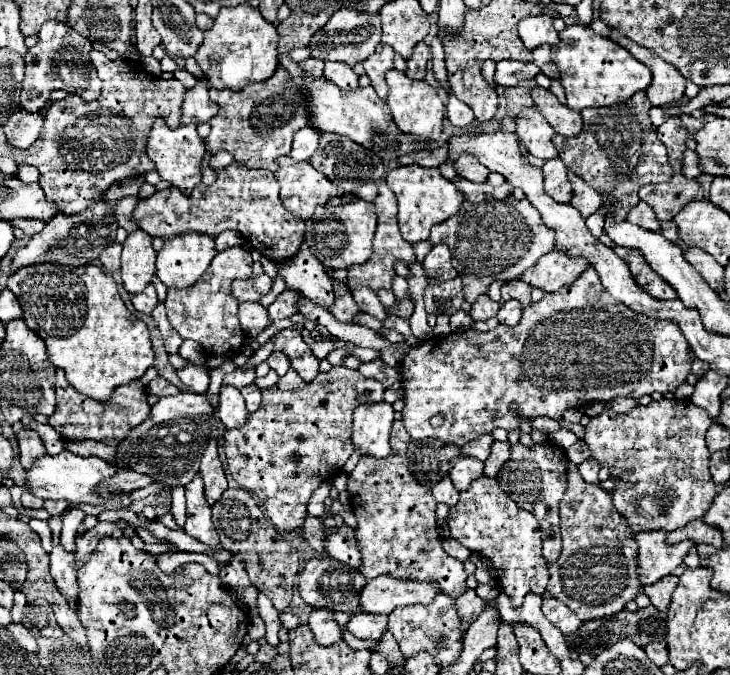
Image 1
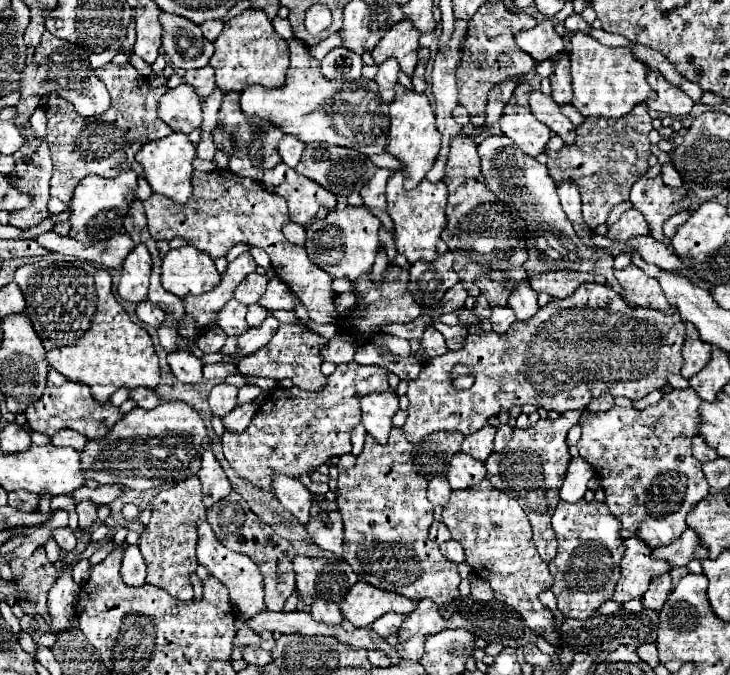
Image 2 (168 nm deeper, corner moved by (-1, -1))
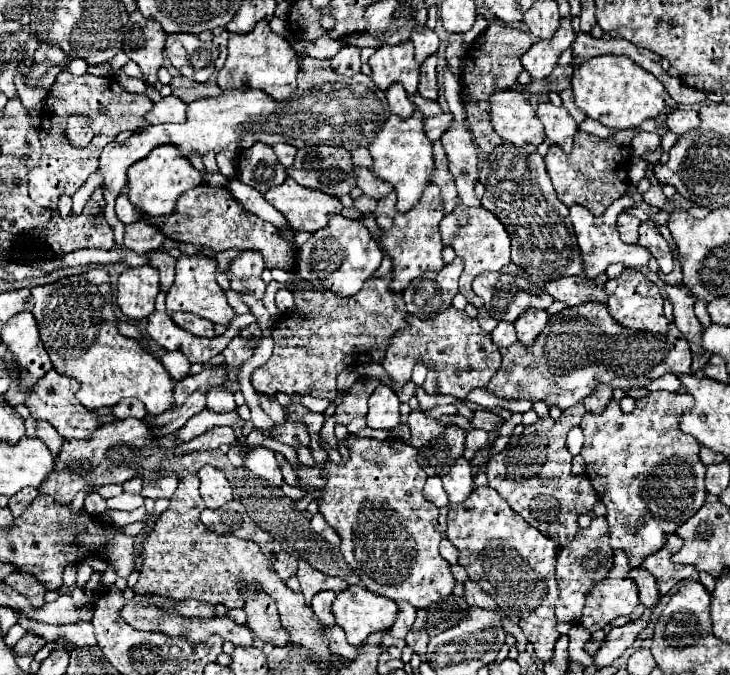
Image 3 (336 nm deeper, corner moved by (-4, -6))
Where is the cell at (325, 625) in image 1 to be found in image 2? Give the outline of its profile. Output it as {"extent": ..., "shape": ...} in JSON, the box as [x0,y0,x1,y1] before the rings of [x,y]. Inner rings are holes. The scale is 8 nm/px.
{"extent":[310,598,344,626],"shape":[[[316,598],[316,602],[310,606],[310,612],[314,614],[316,622],[328,624],[328,626],[336,626],[336,624],[340,624],[344,620],[344,616],[340,612],[340,606],[336,602],[320,600],[320,598]]]}

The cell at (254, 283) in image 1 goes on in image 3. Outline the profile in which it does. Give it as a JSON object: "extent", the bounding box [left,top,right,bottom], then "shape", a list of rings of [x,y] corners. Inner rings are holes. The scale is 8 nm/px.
{"extent":[229,275,265,299],"shape":[[[231,275],[229,283],[231,283],[231,289],[237,291],[237,293],[251,293],[251,295],[255,295],[257,299],[263,299],[263,295],[265,295],[265,283],[263,283],[261,277],[237,279],[235,275]]]}

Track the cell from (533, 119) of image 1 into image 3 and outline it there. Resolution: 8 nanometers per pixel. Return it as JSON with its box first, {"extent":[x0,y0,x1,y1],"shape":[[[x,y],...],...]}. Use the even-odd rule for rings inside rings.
{"extent":[489,91,545,151],"shape":[[[495,91],[491,95],[489,115],[495,133],[503,141],[521,147],[523,151],[535,151],[545,139],[543,125],[521,91]]]}

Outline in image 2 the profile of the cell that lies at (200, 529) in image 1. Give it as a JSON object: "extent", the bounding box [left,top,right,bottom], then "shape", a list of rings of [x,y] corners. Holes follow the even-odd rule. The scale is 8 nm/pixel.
{"extent":[196,520,264,620],"shape":[[[206,520],[198,522],[198,544],[196,544],[196,558],[198,562],[208,568],[208,572],[218,578],[230,592],[230,602],[232,608],[236,610],[236,616],[242,620],[250,620],[258,612],[262,612],[264,606],[264,582],[260,576],[258,566],[244,554],[238,554],[234,550],[228,550],[226,546],[220,544],[220,540],[214,536],[212,526],[208,526]]]}

